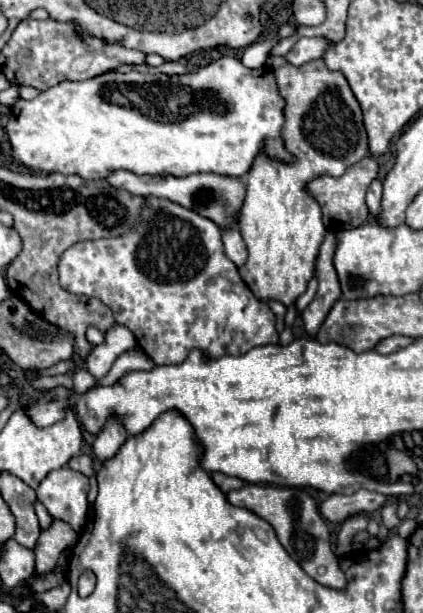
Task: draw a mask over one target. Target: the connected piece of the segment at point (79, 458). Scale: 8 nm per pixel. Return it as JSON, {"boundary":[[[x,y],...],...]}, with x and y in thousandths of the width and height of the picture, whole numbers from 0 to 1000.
{"boundary":[[[182,741],[182,744],[173,744],[173,747],[163,750],[163,760],[168,760],[173,767],[182,767],[182,770],[196,770],[201,777],[225,773],[225,754],[220,754],[220,747],[215,747],[215,744]]]}

